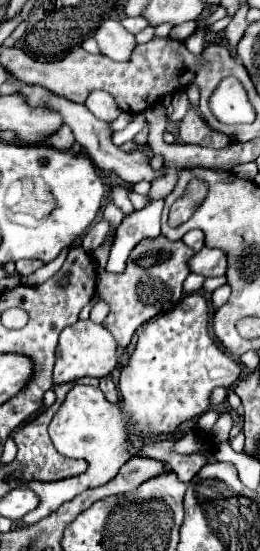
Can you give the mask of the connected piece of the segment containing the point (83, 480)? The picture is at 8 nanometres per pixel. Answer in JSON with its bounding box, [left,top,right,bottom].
[24,293,242,523]

